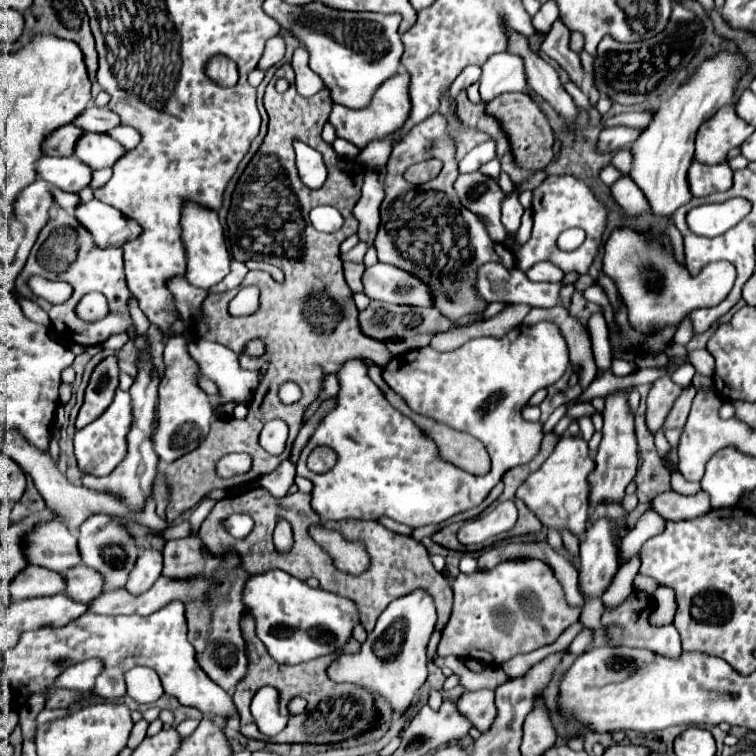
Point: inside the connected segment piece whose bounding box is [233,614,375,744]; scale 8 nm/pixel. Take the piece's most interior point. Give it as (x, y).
(326, 719)

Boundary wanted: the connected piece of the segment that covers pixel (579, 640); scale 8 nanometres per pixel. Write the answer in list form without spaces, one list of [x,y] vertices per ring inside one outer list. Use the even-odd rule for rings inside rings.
[[[584,628],[568,647],[569,653],[579,656],[583,652],[586,652],[592,642],[592,635],[593,632],[591,629]]]

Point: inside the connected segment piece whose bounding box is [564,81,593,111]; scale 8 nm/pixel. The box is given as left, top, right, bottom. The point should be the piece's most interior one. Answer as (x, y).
(579, 98)

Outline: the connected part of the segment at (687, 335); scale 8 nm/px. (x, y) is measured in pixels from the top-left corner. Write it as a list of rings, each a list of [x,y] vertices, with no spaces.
[[[685,317],[679,325],[678,330],[673,338],[673,341],[680,345],[686,346],[692,337],[693,326],[691,324],[691,321],[687,317]]]

